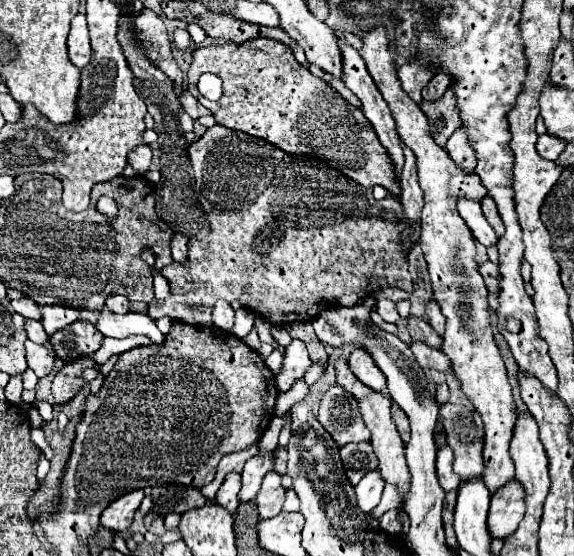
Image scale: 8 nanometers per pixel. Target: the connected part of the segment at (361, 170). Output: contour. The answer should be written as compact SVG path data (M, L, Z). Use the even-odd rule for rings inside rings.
M255 38L247 40L243 44L227 42L223 46L199 46L193 50L193 62L189 68L189 92L213 114L215 122L221 126L227 126L237 132L247 132L251 136L257 136L277 148L281 148L285 154L291 156L313 156L321 160L327 166L333 166L335 170L341 170L347 178L353 182L373 188L375 184L383 186L397 198L399 178L393 178L393 166L389 166L389 154L385 154L385 148L381 142L377 142L377 134L373 126L369 126L369 120L365 114L345 102L337 90L333 90L325 80L313 76L305 66L301 66L295 58L289 46L269 40L269 38ZM211 72L217 74L223 80L223 96L217 102L205 104L205 98L197 90L199 76Z

